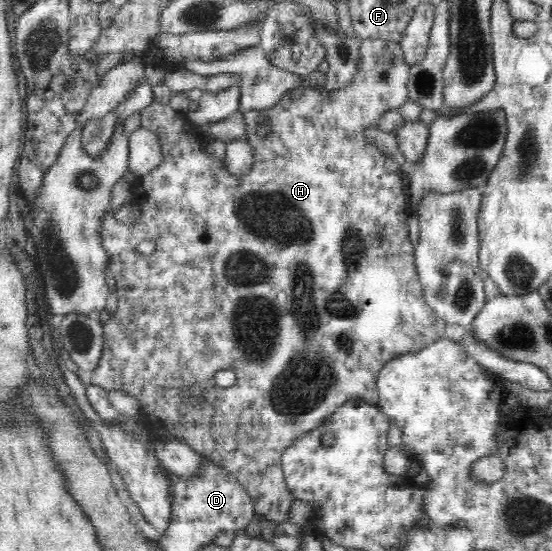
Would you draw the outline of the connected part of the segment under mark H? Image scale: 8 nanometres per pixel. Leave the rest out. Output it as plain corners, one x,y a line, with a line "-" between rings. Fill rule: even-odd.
368,39
362,40
361,62
357,65
359,65
359,70
357,70
357,74
355,74
353,82
351,82
347,88
326,91
325,89
315,90
313,88
305,88
301,86
288,90
279,99
279,102
271,108
241,111
244,116
244,120
255,120
255,140
257,140
257,144
265,144
265,146
257,146
257,155
255,158
253,157
253,149
251,149
249,141
247,141
247,136
241,136
226,143
226,155
223,161
213,159
207,151
205,152
205,150
201,148
201,144
199,143
197,136
198,130
191,127
191,124
186,119
184,112
177,111
169,105
163,105
153,101
151,105
141,111
140,126
146,128
147,130
153,131
159,137
164,154
164,162
160,166
157,166
157,168
153,168
151,172
141,175
132,187
134,193
133,203
137,204
137,207
141,212
141,219
138,222
127,225
119,222
114,217
112,212
102,216
102,226
100,228
100,233
102,234
102,247
106,249
109,255
108,269
111,270
116,280
118,304
117,308
115,308
114,317
107,320
104,324
105,342
103,352
97,366
86,376
87,384
98,385
108,391
120,391
121,393
135,398
135,400
142,404
142,418
145,421
145,427
152,434
155,434
158,438
162,438
162,440
175,439
187,443
192,450
195,450
195,452
201,454
204,458
207,458
207,460
218,464
229,474
235,476
237,482
239,482
239,484
249,493
255,512
259,515
265,516
267,521
271,521
275,524
285,523
290,520
289,510
291,510
291,504
293,504
293,501
295,500
293,493
291,493
291,490
289,490
289,487
287,487
287,483
284,480
282,457
285,450
290,448
292,444
295,444
295,441
299,440
299,438
307,432
314,430
315,427
326,424
338,408
343,407
343,404
346,404
349,400
361,399
373,407
378,406
380,402
380,395
376,383
379,373
381,372
381,368
383,368
389,360
399,357
399,354
405,354
405,352
419,352
419,350
423,350
427,344
433,344
435,340
441,340
441,338
445,337
444,330
445,326
447,326
447,323
444,320
441,320
433,312
433,309
430,306
427,306
427,303
425,302
425,295
423,294
421,283
419,282
414,261
414,248
411,246
410,240
408,239
408,220
411,217
411,214
410,207
407,204
407,195
405,193
403,181
401,181
400,166
395,162
395,159
392,156
385,156
374,144
371,144
370,140
367,140
365,135
366,128
378,126
378,118
384,112
398,110
404,103
409,101
407,82
409,80
410,64
407,64
407,61
405,61
402,49
398,43
381,39
-
261,124
266,124
266,128
268,128
268,133
263,136
257,133
257,128
259,128
-
141,242
153,242
153,244
155,244
155,249
151,252
151,254
142,255
141,252
137,250
-
219,370
233,370
236,374
235,385
230,388
220,388
217,386
215,382
215,374
217,374
-
194,385
199,385
201,389
205,390
205,396
203,396
203,400
201,400
197,406
189,408
185,405
184,398
180,396
180,390
182,390
182,387
185,387
185,389
191,389

